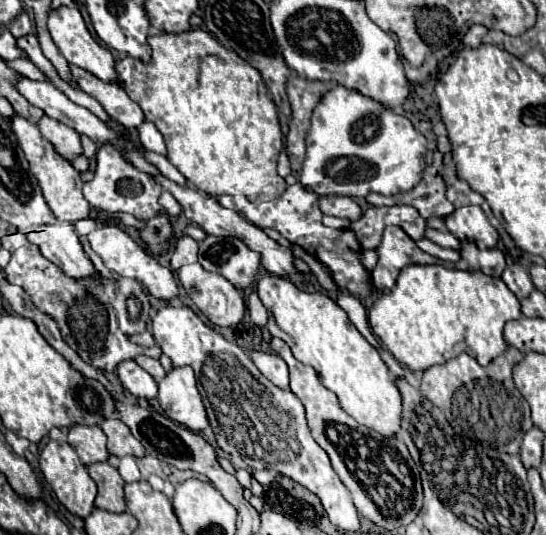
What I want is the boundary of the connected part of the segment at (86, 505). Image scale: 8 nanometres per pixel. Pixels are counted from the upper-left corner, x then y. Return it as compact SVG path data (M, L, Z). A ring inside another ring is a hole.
M49 441L45 445L45 449L41 451L41 455L39 455L39 467L41 467L41 473L43 473L45 481L49 483L49 487L57 495L57 499L73 515L85 519L93 511L93 501L95 501L95 495L97 495L97 487L95 487L93 479L89 477L85 465L79 461L75 449L69 443L65 443L65 441Z

